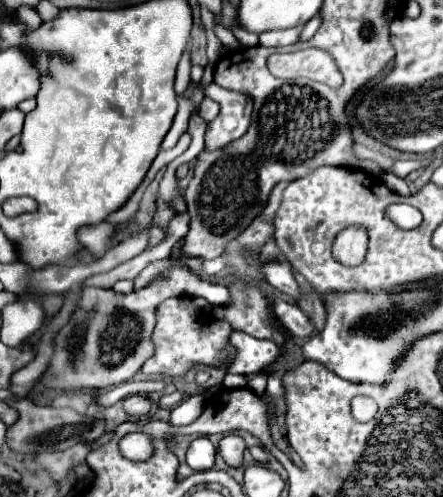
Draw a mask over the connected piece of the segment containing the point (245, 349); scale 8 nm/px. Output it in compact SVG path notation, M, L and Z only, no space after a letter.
M244 333L232 335L232 347L236 349L236 357L234 363L228 367L228 373L252 375L256 371L262 371L266 365L274 363L278 357L278 347L274 343L252 339Z

